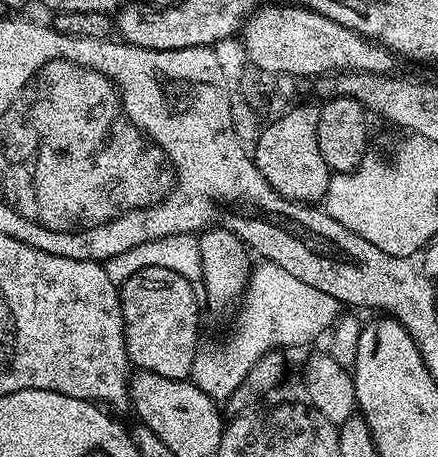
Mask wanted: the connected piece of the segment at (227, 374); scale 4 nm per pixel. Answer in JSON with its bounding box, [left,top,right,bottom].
[190,258,343,401]

